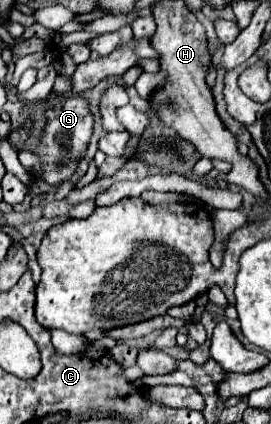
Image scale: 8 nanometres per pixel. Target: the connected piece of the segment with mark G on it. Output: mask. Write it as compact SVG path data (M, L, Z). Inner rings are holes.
M51 93L47 97L47 127L41 135L39 149L37 151L21 149L19 151L21 165L35 179L43 179L49 185L57 187L65 183L77 171L79 161L87 153L87 147L93 135L93 125L95 125L95 119L89 111L89 103L83 97L65 97L65 95Z

